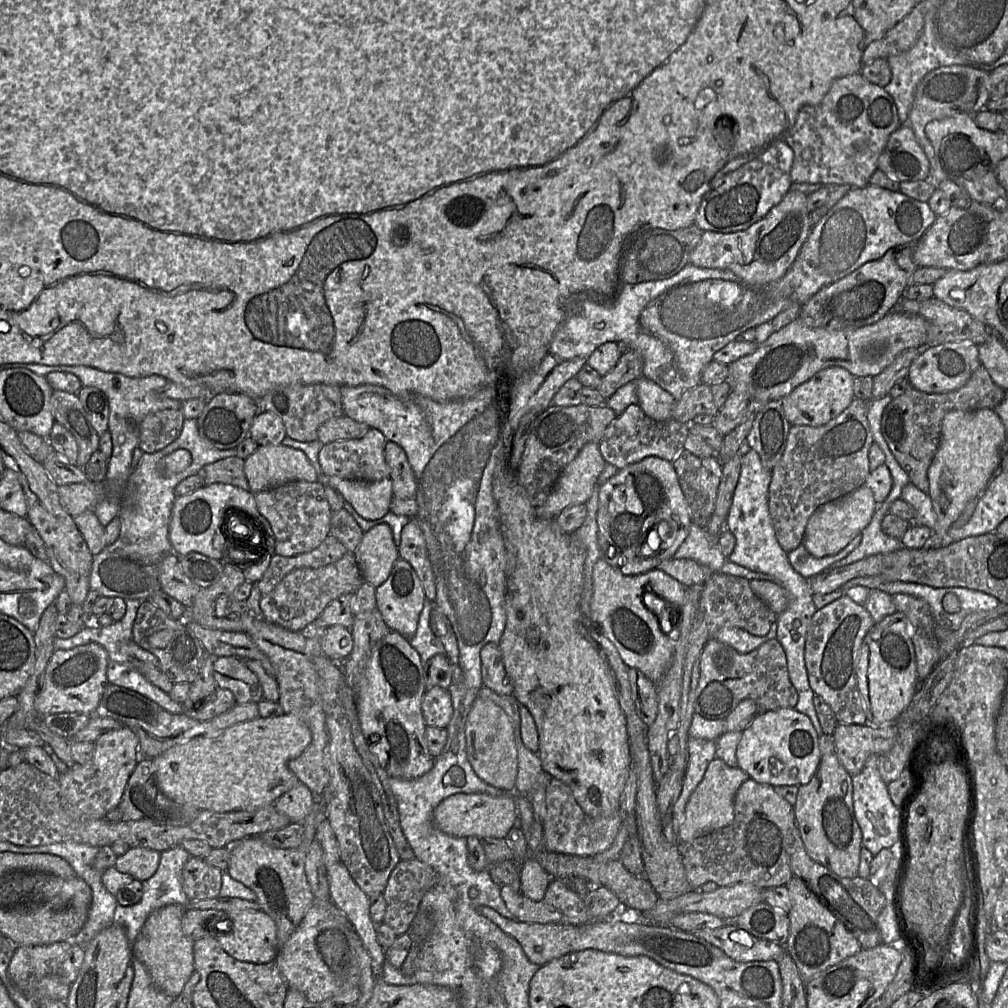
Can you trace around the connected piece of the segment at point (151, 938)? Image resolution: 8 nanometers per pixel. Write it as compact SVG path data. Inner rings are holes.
M170 904L153 911L146 919L138 938L132 944L133 958L148 970L155 986L167 996L176 998L193 972L194 940L182 930L182 918L186 907Z

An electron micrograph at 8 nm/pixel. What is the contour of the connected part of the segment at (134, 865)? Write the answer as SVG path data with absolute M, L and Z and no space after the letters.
M143 847L130 848L128 852L117 858L114 867L119 872L129 874L142 882L155 874L160 858L159 851Z

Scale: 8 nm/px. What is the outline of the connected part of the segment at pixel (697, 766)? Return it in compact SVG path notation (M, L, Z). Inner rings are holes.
M690 737L689 755L681 793L671 812L672 830L678 842L678 833L685 818L685 808L690 796L702 781L709 763L715 759L717 741Z

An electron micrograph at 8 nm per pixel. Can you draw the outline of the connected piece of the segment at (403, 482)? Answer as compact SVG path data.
M387 441L384 456L390 470L389 479L392 482L393 496L413 499L417 484L405 451L395 442Z

